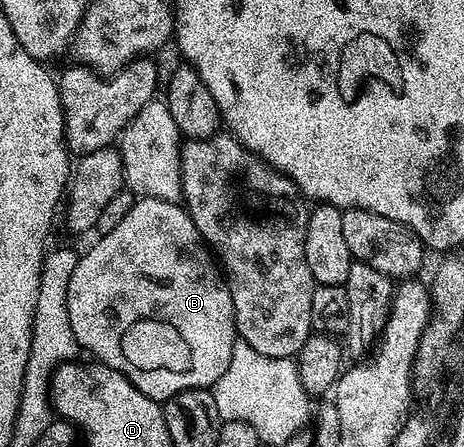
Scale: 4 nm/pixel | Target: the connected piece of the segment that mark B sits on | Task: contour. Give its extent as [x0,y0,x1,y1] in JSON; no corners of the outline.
[68,197,238,401]

